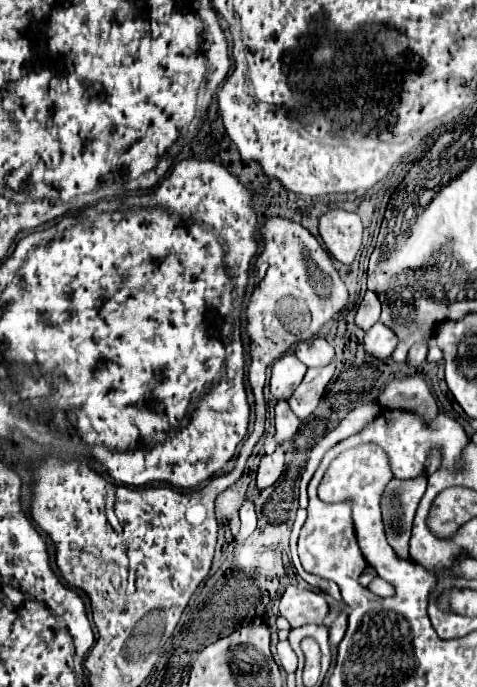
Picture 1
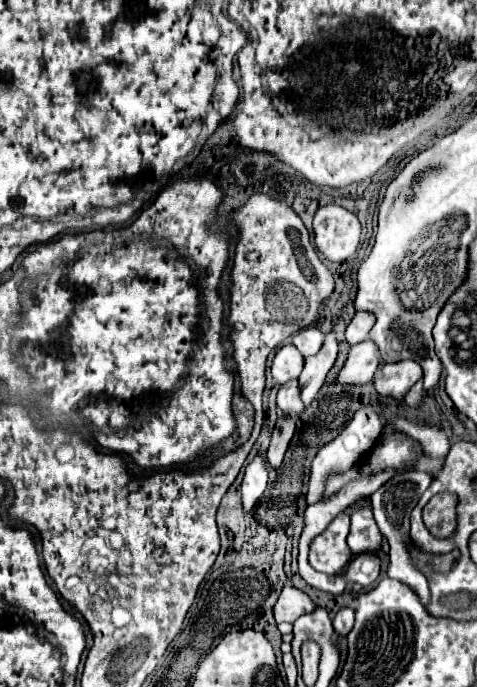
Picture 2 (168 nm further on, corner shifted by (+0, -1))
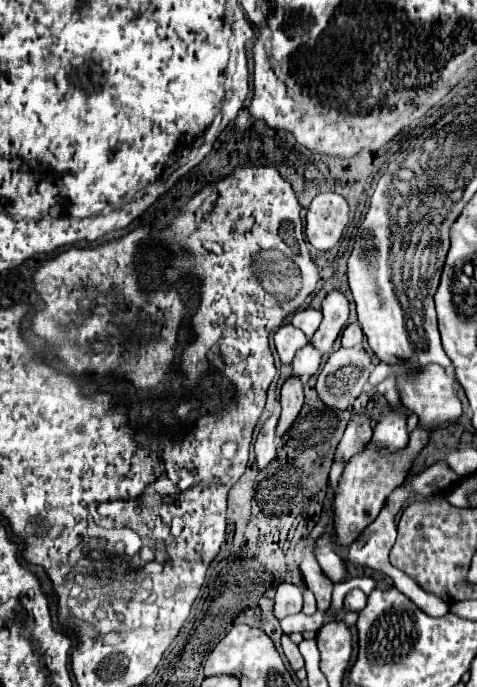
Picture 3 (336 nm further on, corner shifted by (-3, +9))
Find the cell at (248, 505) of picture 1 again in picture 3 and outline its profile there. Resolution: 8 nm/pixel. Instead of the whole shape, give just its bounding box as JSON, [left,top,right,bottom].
[255,411,280,468]

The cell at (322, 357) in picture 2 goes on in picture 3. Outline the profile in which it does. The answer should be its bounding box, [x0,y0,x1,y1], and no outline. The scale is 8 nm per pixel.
[311,290,349,354]

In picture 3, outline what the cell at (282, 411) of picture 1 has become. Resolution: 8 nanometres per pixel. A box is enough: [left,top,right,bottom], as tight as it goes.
[293,342,321,382]

